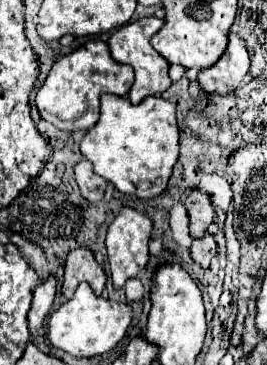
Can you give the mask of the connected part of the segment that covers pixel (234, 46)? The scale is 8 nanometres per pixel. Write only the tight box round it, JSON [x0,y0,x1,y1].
[197,33,249,95]

